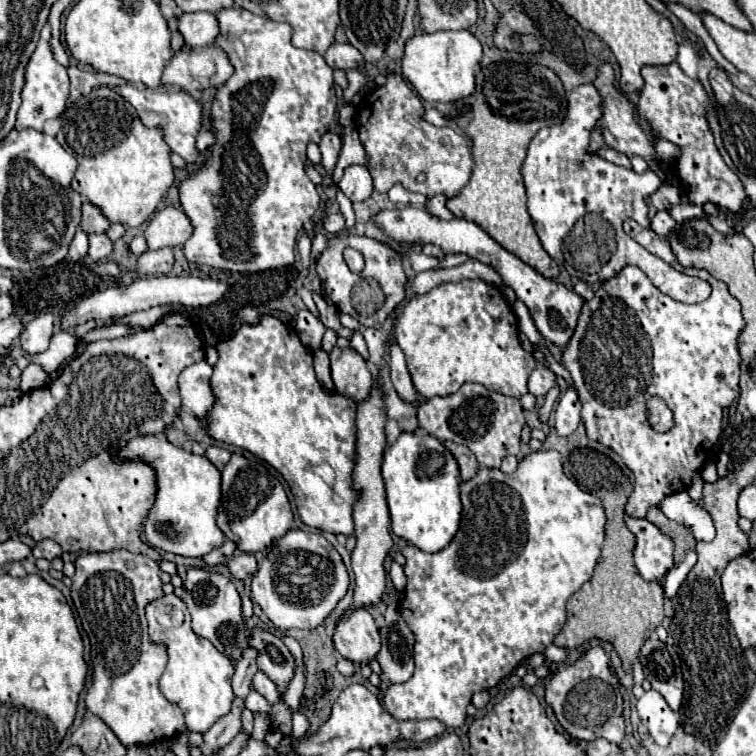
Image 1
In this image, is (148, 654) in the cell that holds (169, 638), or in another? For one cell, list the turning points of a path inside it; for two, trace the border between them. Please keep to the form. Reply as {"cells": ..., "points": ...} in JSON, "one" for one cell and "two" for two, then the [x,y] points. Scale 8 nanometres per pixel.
{"cells":"two","points":[[146,607],[150,640],[155,645],[165,648],[167,654],[167,664],[158,684],[159,691],[161,692]]}

